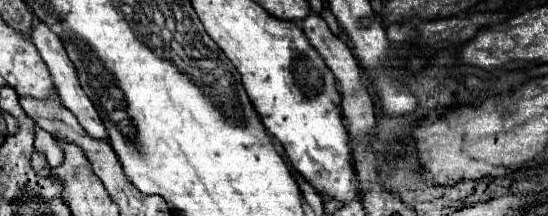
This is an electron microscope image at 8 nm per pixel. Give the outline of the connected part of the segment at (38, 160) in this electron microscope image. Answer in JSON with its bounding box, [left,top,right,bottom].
[30,150,48,174]

